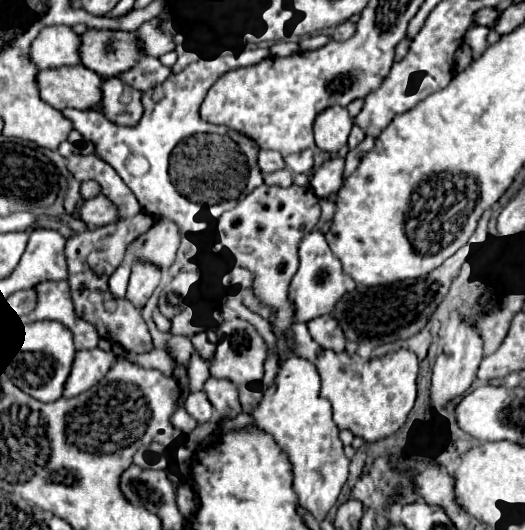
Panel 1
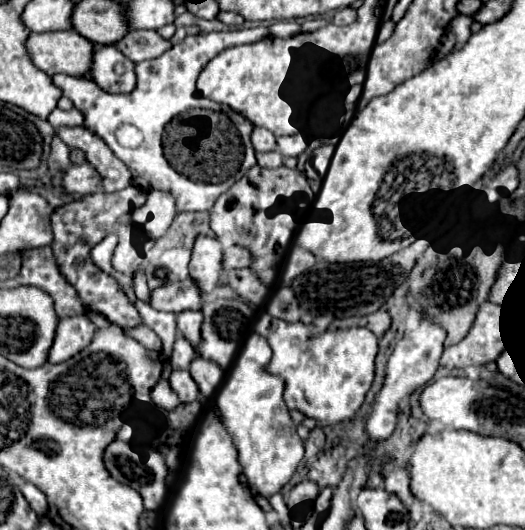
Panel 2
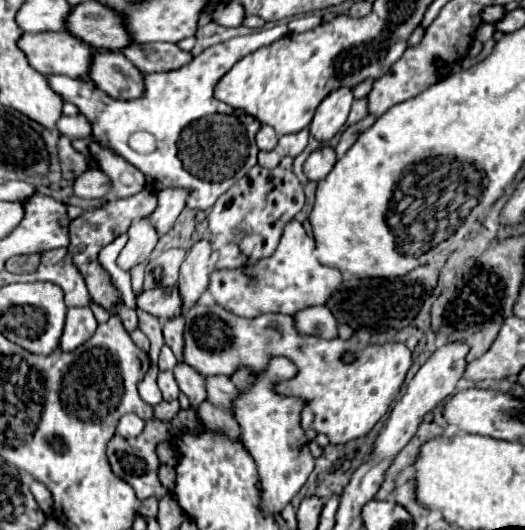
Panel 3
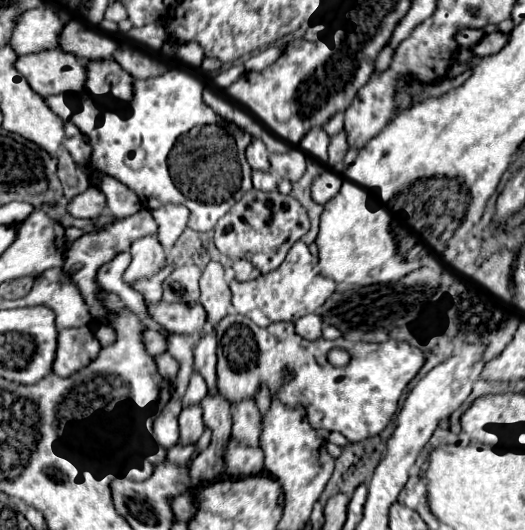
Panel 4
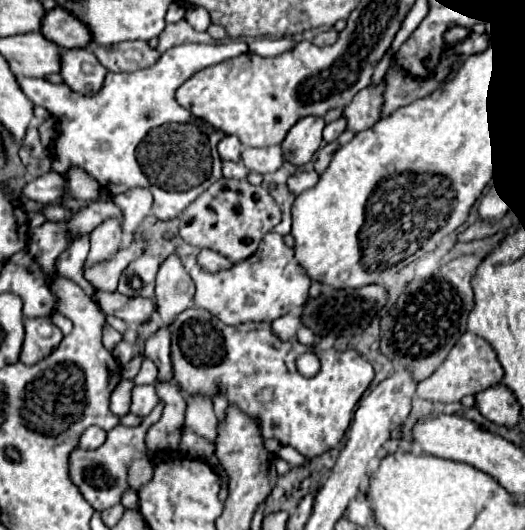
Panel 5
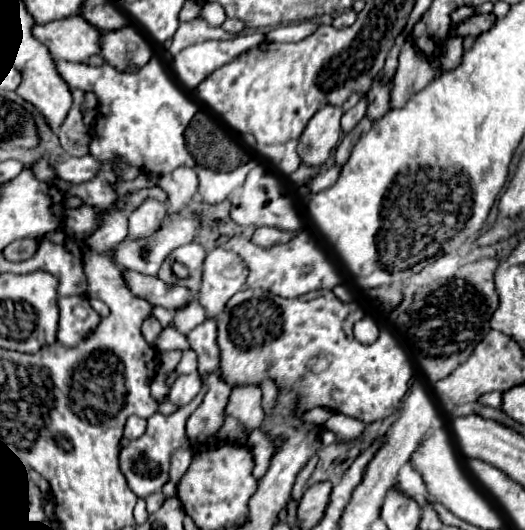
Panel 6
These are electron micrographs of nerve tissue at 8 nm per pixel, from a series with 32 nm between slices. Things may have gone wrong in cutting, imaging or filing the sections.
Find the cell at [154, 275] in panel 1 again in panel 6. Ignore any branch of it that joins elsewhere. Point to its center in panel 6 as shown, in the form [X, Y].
[146, 221]

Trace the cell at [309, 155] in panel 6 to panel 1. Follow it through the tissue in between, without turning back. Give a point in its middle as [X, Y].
[331, 131]

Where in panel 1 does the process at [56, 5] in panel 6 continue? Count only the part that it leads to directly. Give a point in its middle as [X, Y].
[57, 47]

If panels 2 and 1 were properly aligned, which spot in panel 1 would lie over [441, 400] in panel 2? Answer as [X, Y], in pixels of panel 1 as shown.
[479, 412]

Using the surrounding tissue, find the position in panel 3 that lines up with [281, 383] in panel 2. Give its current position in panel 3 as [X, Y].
[305, 400]

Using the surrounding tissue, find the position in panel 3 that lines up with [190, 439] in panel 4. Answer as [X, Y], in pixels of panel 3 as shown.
[170, 399]

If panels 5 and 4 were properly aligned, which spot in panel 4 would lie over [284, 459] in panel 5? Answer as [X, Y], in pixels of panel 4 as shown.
[335, 446]

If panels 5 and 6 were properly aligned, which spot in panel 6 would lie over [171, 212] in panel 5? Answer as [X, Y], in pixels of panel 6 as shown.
[219, 197]

